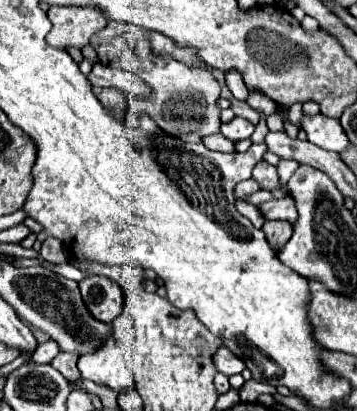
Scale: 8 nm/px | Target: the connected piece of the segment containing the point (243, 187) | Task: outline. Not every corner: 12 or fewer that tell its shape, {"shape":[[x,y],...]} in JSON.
{"shape":[[253,178],[235,186],[235,196],[243,200],[245,194],[257,192],[259,184]]}

